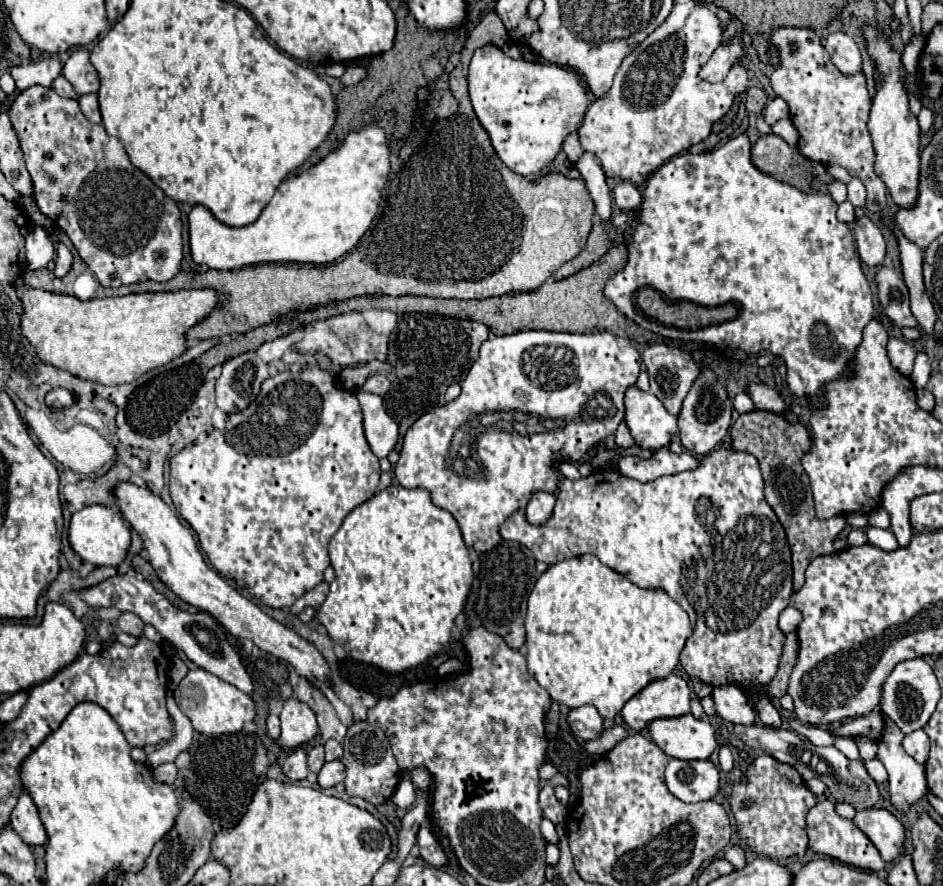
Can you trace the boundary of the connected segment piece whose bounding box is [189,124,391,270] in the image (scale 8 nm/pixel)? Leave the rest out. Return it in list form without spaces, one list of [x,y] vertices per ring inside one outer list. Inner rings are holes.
[[[365,126],[359,132],[351,132],[339,150],[327,154],[319,164],[301,172],[299,176],[283,180],[277,186],[271,202],[263,208],[261,216],[241,228],[221,224],[205,206],[193,206],[189,212],[189,244],[191,256],[197,264],[207,264],[215,270],[239,270],[251,264],[269,264],[269,262],[301,262],[301,264],[329,264],[347,254],[359,238],[371,226],[381,200],[381,190],[387,182],[389,164],[389,146],[385,130],[381,126]]]

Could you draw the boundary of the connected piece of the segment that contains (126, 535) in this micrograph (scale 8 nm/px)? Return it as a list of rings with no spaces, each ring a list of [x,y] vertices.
[[[101,504],[83,506],[71,516],[69,524],[69,544],[77,556],[91,562],[93,566],[119,566],[131,544],[131,530],[117,510]]]

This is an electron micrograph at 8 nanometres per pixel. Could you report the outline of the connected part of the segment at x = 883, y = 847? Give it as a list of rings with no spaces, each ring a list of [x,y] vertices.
[[[867,808],[857,812],[853,822],[869,836],[885,862],[895,862],[905,850],[905,826],[885,808]]]

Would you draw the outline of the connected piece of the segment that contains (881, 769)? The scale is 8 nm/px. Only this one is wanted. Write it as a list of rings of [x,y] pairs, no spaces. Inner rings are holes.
[[[873,758],[873,760],[861,760],[861,762],[863,762],[865,770],[869,772],[869,776],[875,782],[885,782],[887,780],[887,770],[885,770],[885,766],[877,758]]]

